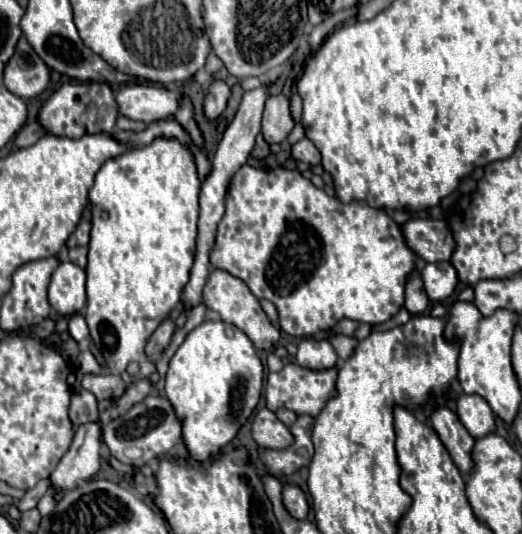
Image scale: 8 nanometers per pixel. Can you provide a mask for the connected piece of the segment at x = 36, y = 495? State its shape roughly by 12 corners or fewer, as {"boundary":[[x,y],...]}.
{"boundary":[[50,478],[40,480],[34,488],[26,490],[18,502],[18,510],[34,508],[50,486]]}

